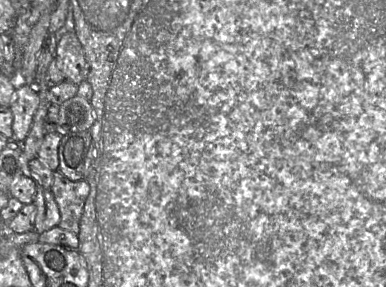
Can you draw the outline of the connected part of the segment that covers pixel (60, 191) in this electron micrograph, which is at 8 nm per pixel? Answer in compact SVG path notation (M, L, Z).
M53 171L51 192L60 212L58 227L77 235L85 201L90 193L89 183L85 179L71 181L61 172Z

